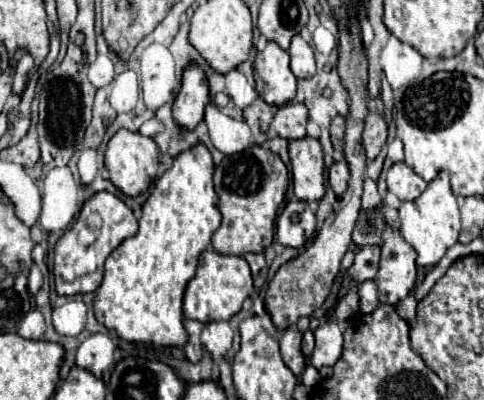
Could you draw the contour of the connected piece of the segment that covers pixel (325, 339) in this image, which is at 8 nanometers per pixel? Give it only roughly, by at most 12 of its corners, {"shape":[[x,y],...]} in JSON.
{"shape":[[336,320],[316,328],[310,364],[334,366],[342,354],[342,330]]}

